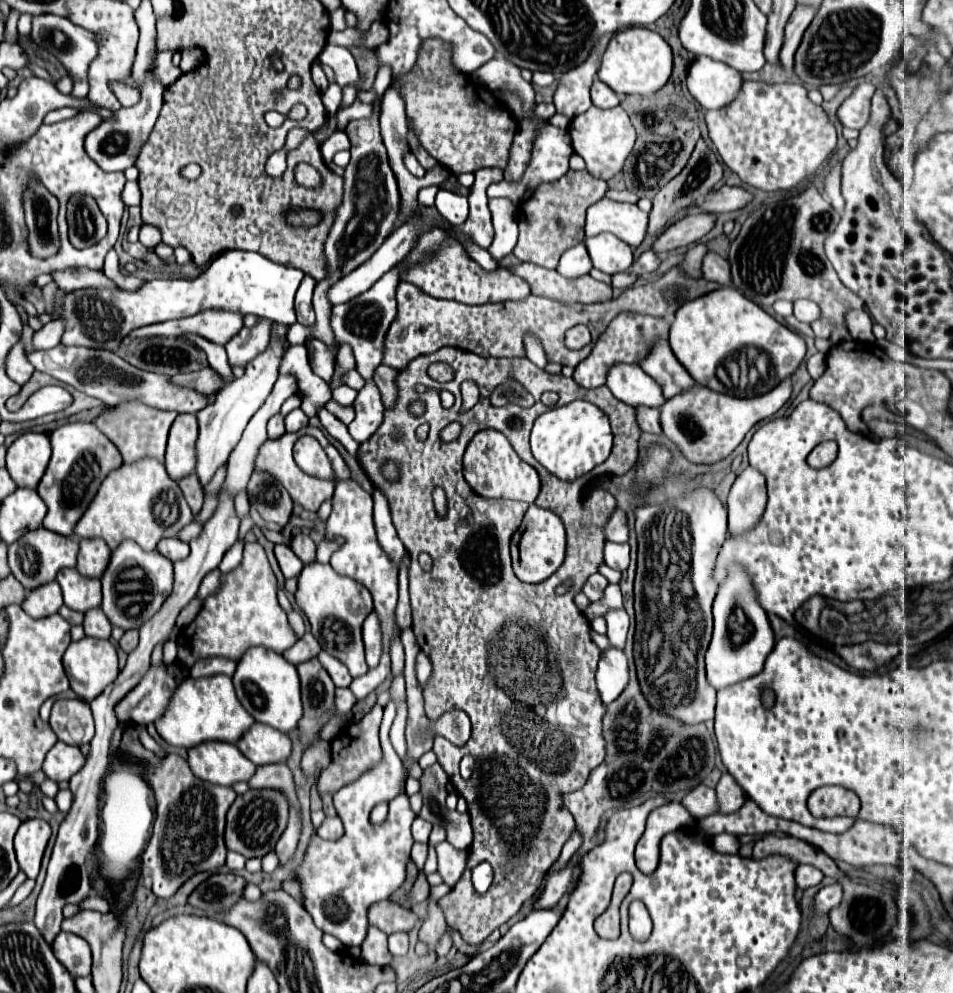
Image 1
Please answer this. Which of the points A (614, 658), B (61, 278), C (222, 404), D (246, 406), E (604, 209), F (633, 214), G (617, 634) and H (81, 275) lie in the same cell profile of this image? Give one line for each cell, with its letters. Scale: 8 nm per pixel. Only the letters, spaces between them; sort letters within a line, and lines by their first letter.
A
B H
C D
E F
G

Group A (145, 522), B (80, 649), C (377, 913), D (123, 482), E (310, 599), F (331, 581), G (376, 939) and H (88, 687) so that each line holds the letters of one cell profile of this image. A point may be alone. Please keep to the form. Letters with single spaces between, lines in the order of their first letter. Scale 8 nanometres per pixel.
A D
B H
C
E F
G

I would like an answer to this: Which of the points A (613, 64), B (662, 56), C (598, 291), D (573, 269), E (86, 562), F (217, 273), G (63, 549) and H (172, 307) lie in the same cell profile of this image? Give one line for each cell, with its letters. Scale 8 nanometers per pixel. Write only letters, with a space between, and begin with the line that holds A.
A B
C
D
E
F H
G

